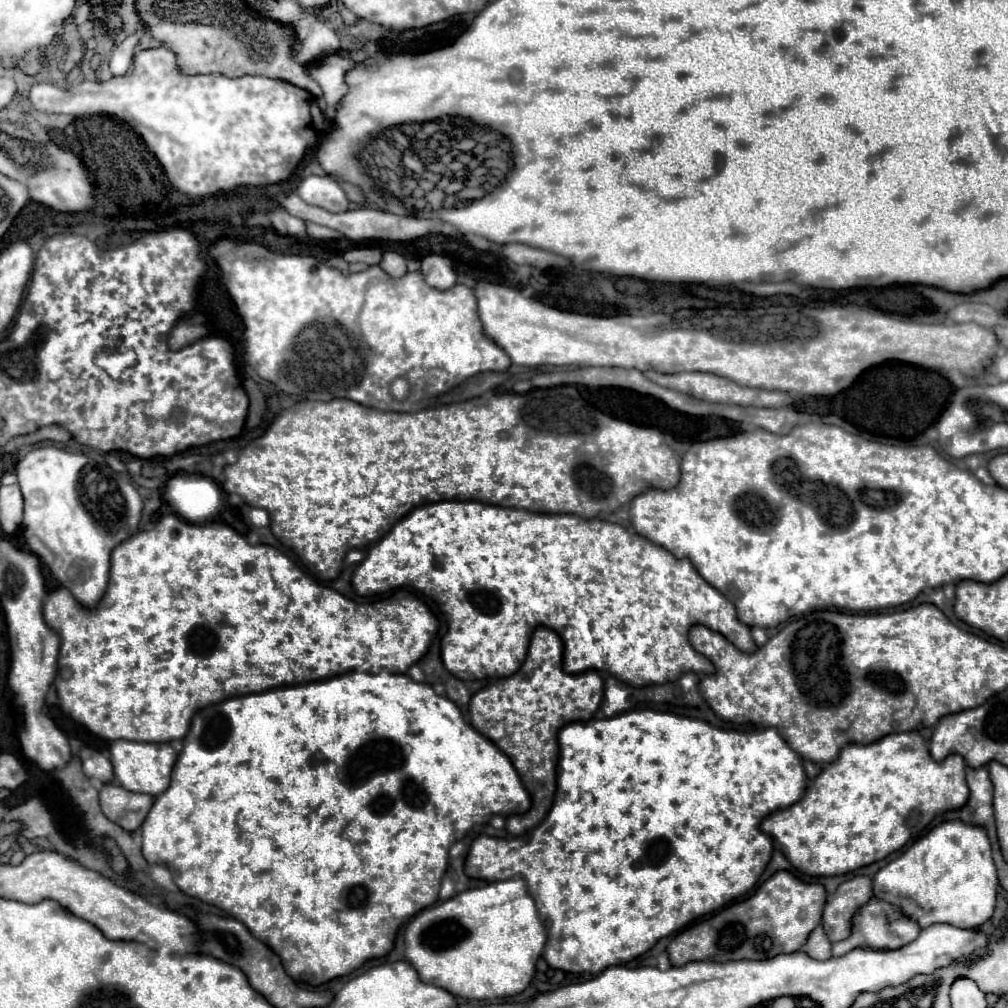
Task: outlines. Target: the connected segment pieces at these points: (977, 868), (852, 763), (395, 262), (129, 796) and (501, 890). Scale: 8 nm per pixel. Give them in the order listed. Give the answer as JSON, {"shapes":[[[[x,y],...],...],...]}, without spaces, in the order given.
{"shapes":[[[[962,820],[942,822],[878,870],[874,876],[874,896],[902,906],[904,914],[914,918],[920,928],[938,922],[956,928],[980,928],[996,906],[998,876],[992,862],[986,828]]],[[[916,730],[886,734],[872,744],[846,744],[796,804],[766,816],[760,828],[780,844],[800,872],[846,874],[906,846],[938,812],[962,808],[970,794],[964,772],[966,764],[960,754],[936,762]]],[[[386,252],[384,258],[382,258],[382,262],[380,262],[380,268],[382,268],[384,272],[388,272],[390,276],[400,278],[400,276],[406,274],[406,260],[404,260],[404,256],[398,254],[398,252]]],[[[106,782],[100,788],[100,806],[106,818],[128,832],[134,832],[150,812],[154,798],[150,794],[134,794],[116,782]]],[[[522,878],[498,880],[480,888],[464,890],[446,902],[424,908],[404,928],[404,954],[420,980],[440,986],[458,998],[494,1000],[520,994],[532,980],[536,960],[546,944],[546,928]]]]}

